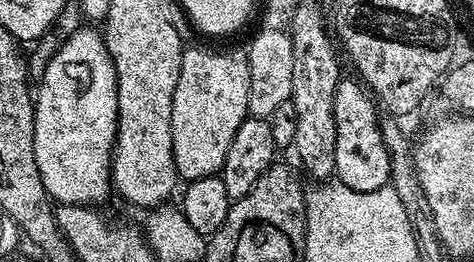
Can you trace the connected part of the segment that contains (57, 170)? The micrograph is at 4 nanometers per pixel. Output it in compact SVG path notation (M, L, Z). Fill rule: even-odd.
M82 26L68 39L40 75L35 87L34 109L34 157L39 177L50 200L58 204L80 203L101 205L111 195L111 164L113 142L117 140L117 78L111 53L100 30Z

